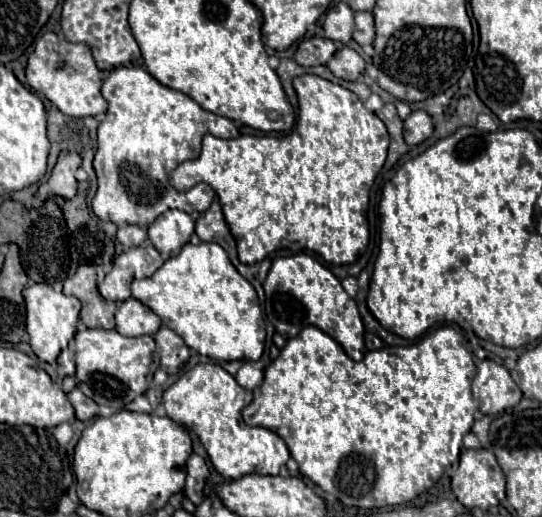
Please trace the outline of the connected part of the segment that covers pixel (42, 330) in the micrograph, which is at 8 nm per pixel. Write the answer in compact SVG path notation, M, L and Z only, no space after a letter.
M32 283L22 291L22 295L26 301L26 333L30 337L28 343L38 359L46 363L54 363L62 347L68 345L68 341L76 333L80 301L76 297L68 297L64 293L54 291L48 283Z

